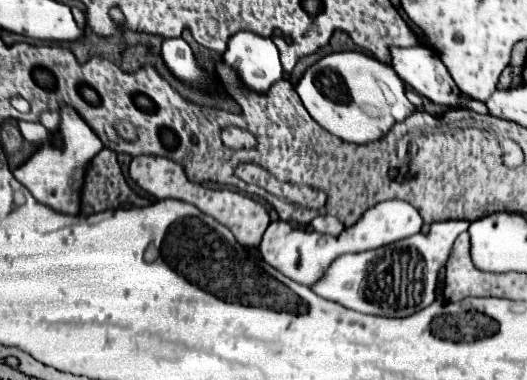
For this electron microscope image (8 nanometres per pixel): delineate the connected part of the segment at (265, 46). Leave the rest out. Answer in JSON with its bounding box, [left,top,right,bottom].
[224,31,284,93]

